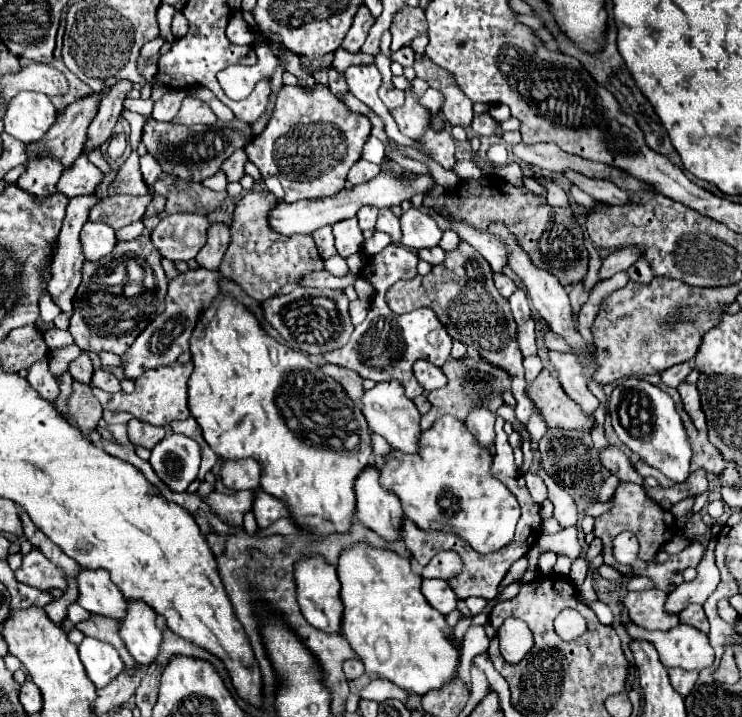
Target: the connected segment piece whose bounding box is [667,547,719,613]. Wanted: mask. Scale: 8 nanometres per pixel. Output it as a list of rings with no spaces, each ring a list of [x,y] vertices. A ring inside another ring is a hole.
[[[707,547],[707,553],[703,555],[703,561],[697,565],[697,577],[691,583],[681,583],[667,599],[667,611],[679,613],[687,605],[697,603],[703,605],[705,599],[717,589],[719,585],[719,569],[715,565],[713,547]]]

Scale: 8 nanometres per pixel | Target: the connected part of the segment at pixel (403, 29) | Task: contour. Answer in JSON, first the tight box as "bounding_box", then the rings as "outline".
{"bounding_box":[391,7,427,51],"outline":[[[403,7],[391,25],[393,43],[391,49],[397,51],[401,45],[411,43],[415,37],[427,33],[427,19],[421,7]]]}

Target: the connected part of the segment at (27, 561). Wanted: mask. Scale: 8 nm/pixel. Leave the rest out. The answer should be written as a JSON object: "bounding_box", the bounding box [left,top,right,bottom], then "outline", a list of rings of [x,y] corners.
{"bounding_box":[15,549,65,589],"outline":[[[31,549],[23,557],[23,565],[15,571],[15,577],[31,587],[37,589],[49,589],[49,587],[59,587],[65,589],[65,575],[59,567],[55,567],[39,549]]]}

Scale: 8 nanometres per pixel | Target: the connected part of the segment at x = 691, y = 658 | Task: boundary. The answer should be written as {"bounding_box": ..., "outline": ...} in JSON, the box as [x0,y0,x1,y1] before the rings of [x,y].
{"bounding_box":[625,620,713,669],"outline":[[[630,620],[625,623],[630,637],[639,637],[651,641],[665,667],[681,667],[681,669],[705,669],[713,665],[713,649],[709,645],[709,639],[705,633],[699,633],[699,629],[691,629],[691,625],[677,625],[669,631],[645,631],[639,629]]]}

